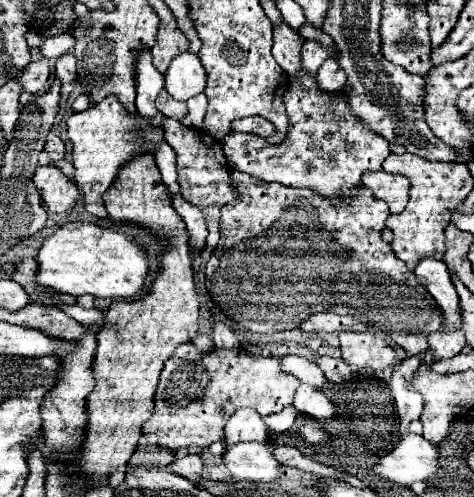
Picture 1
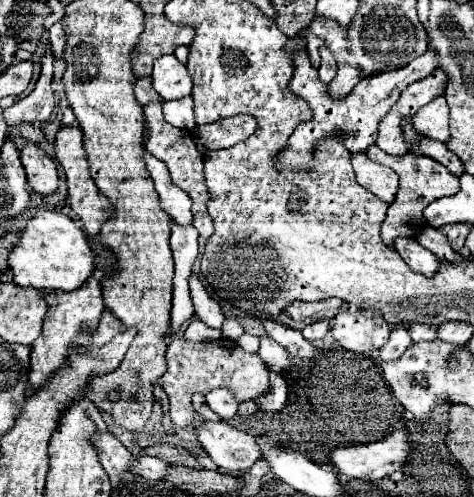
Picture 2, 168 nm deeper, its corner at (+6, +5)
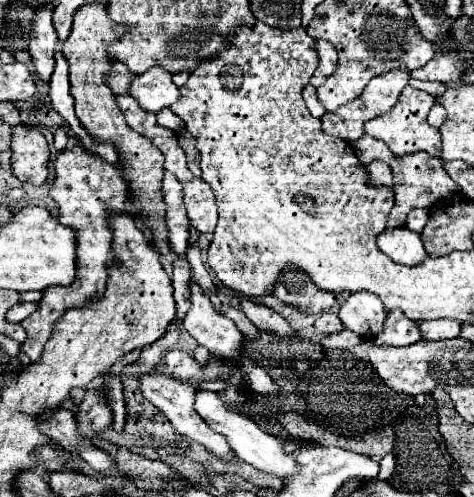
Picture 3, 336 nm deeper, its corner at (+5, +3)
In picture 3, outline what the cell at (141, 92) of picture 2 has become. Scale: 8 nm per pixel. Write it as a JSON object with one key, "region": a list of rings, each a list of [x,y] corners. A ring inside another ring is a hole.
{"region":[[[115,61],[113,63],[113,71],[109,73],[107,85],[113,87],[115,95],[125,95],[125,93],[129,93],[129,85],[131,85],[133,79],[135,79],[135,75],[131,71],[127,71],[127,67],[123,63]]]}

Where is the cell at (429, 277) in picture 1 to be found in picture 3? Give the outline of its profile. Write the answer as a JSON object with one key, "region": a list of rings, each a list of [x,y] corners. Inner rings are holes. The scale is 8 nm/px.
{"region":[[[407,227],[385,229],[385,233],[379,235],[377,243],[385,255],[389,255],[395,263],[401,263],[401,265],[415,267],[415,265],[421,265],[429,257],[421,243],[421,237],[409,231]]]}

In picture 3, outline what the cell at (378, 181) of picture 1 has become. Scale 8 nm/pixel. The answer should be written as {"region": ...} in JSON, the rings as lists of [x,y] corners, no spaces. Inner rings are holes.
{"region":[[[371,161],[365,165],[365,173],[371,187],[387,187],[393,191],[393,173],[391,167],[387,167],[387,163]]]}

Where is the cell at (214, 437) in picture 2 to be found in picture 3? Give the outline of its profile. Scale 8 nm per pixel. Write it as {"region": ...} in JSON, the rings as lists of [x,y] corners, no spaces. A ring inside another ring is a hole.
{"region":[[[155,369],[147,375],[141,375],[141,391],[145,395],[145,399],[149,399],[157,409],[161,409],[165,413],[165,417],[171,421],[171,425],[181,433],[187,435],[189,439],[201,443],[209,453],[213,453],[219,461],[227,461],[233,463],[237,461],[235,451],[231,449],[231,445],[227,443],[225,435],[219,435],[217,431],[213,431],[211,427],[207,427],[207,423],[203,419],[199,419],[195,407],[193,407],[193,395],[195,395],[195,387],[189,383],[181,383],[173,377],[169,377],[167,373],[157,373]]]}

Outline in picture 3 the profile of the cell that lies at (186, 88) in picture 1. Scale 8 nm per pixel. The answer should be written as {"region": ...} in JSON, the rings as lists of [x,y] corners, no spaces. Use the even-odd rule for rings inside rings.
{"region":[[[151,67],[143,75],[137,75],[131,83],[131,95],[145,111],[161,111],[171,107],[181,97],[179,87],[171,81],[171,73],[163,67]]]}

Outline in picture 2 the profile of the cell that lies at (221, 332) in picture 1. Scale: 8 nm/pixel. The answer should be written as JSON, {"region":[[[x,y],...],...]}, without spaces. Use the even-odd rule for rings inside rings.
{"region":[[[190,275],[190,291],[192,291],[192,301],[196,309],[196,317],[204,321],[208,327],[220,329],[224,323],[224,315],[220,311],[220,303],[208,295],[204,289],[202,281],[196,275]]]}

